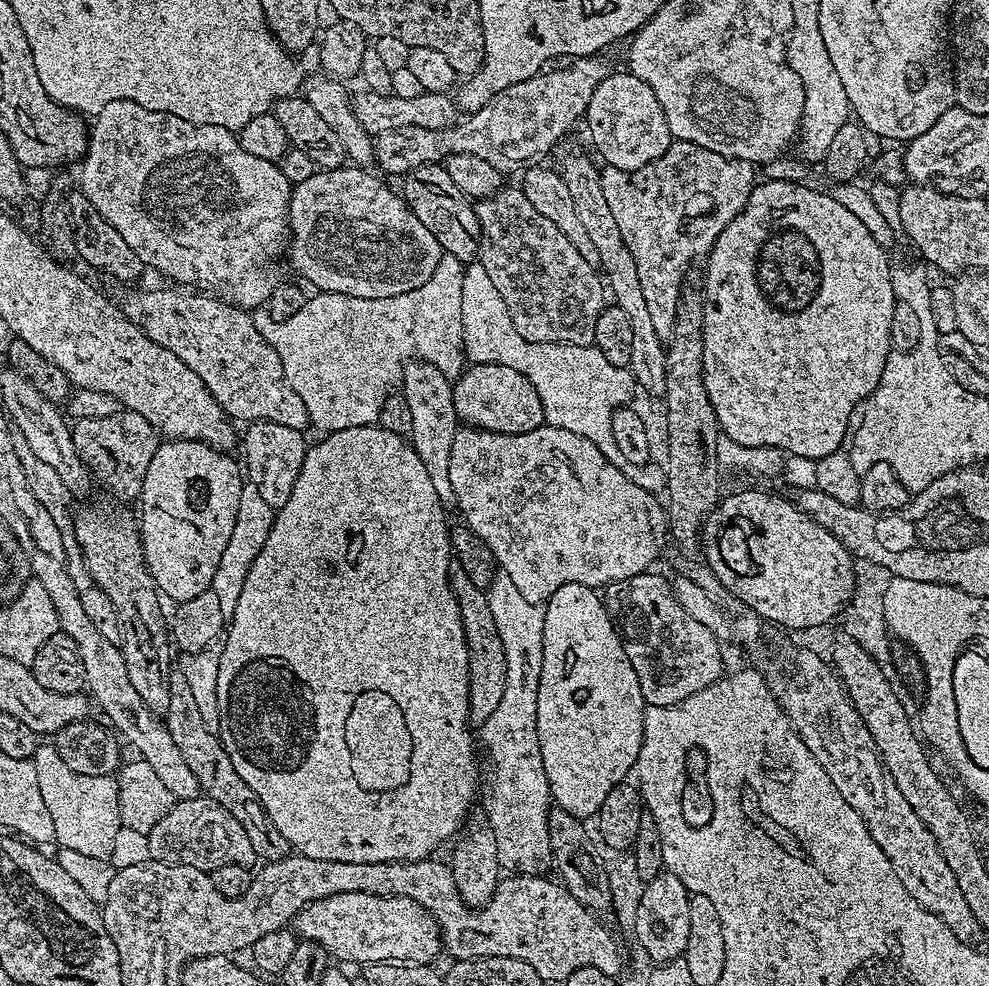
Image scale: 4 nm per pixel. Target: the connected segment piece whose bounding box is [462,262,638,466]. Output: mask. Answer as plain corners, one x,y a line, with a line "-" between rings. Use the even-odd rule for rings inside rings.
472,262
465,267
464,277
462,278
462,338
464,339
464,354
472,364
497,364
498,366
510,366
510,370
518,370
518,374
525,376
534,386
534,390
538,390
538,398
542,398
542,410
544,411
544,422
549,428
561,428
562,430
570,430
570,434
578,434
582,438
586,438
590,442
594,442
594,446
598,446
598,450
602,450
605,458
617,466
625,463
626,457
618,442
614,442
614,429
610,426
613,412
617,412
620,408
631,405
632,391
637,391
637,383
628,368
619,368
612,366
606,362
605,355
601,354
595,346
570,346
569,344
543,344
542,342
530,342
526,338
522,338
522,334
518,334
518,330
514,326
514,318
510,318
510,310
506,310
506,302
502,302
502,294
498,294
498,290
494,286
490,274
486,274
486,266
482,266
478,262

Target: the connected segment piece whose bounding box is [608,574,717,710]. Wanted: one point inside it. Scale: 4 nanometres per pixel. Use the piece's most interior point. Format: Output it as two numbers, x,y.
672,653

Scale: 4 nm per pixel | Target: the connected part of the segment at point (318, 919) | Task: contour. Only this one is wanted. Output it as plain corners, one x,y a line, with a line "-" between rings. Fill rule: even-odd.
361,892
358,894
330,894
330,898
310,902
297,916
293,916
290,928
300,940
318,942
318,946
328,951
329,957
336,959
337,956
338,959
345,960
345,962
340,961
345,965
367,966
387,960
409,964
428,964
442,952
440,928
436,924
436,919
425,908
418,906
418,902
410,898
362,894

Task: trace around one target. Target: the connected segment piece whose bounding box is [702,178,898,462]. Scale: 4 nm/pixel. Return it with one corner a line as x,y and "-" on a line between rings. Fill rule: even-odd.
776,178
776,180
768,180
757,183
752,193
755,194
754,202
748,204
737,214
734,222
730,222
730,226
726,226
726,230
722,230
722,234
718,234
718,238
714,242
714,246
709,250
706,263
708,269
704,272
704,284
702,283
702,291
704,293
704,337
702,338
702,370
704,371
704,381
706,382
706,394
710,398
710,402
714,408
716,415
716,423
720,426
723,435
730,437
734,443
742,447
774,447
779,448
782,453
789,457
801,456
804,460
815,462
822,458
826,458
826,448
824,444
820,444
820,418
812,416
811,410
804,409
804,396
810,396
811,392
820,392
818,390
818,378
828,378
832,372
836,372
838,368
844,366
852,366
852,358
860,354
860,344
870,344
870,340
881,339
890,343
891,340
891,319
894,318
894,310
898,303
898,295
893,284
892,270
893,265
888,264
888,256
885,245
879,244
870,230
866,230
862,221
857,216
850,214
841,203
836,202
827,191
819,192
816,188
807,188
803,182
797,182
794,186
786,186
786,178
-
756,200
762,200
762,206
758,208
-
779,224
792,224
792,228
800,228
804,232
808,232
808,236
812,236
812,240
816,240
816,244
820,247
820,256
824,256
824,292
820,292
819,299
803,311
799,316
780,316
780,312
772,312
772,308
768,308
768,304
764,304
764,300
760,300
760,292
756,292
756,280
752,280
752,256
756,256
756,248
760,244
760,240
764,240
765,234
770,230
770,226
778,226
-
788,344
796,344
798,350
788,348
-
804,344
810,345
816,352
816,357
808,360
804,356
806,349

